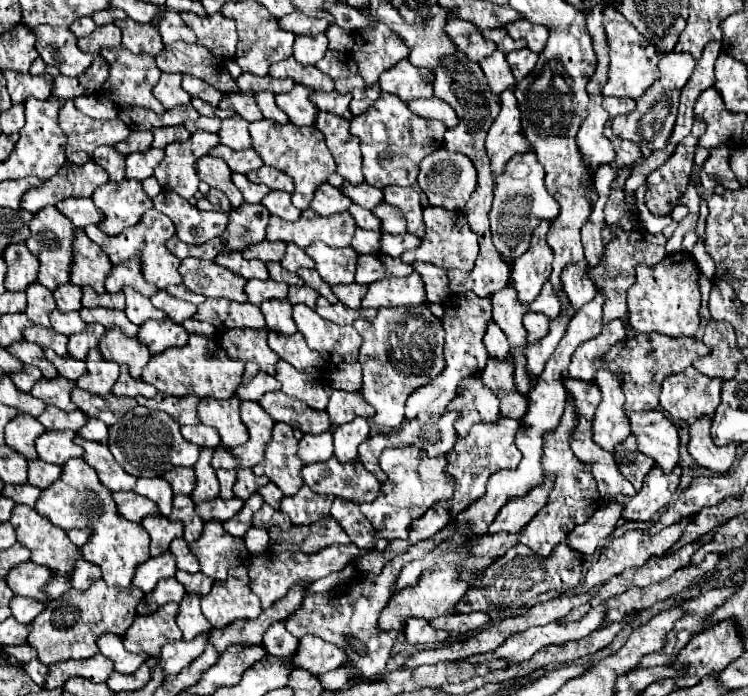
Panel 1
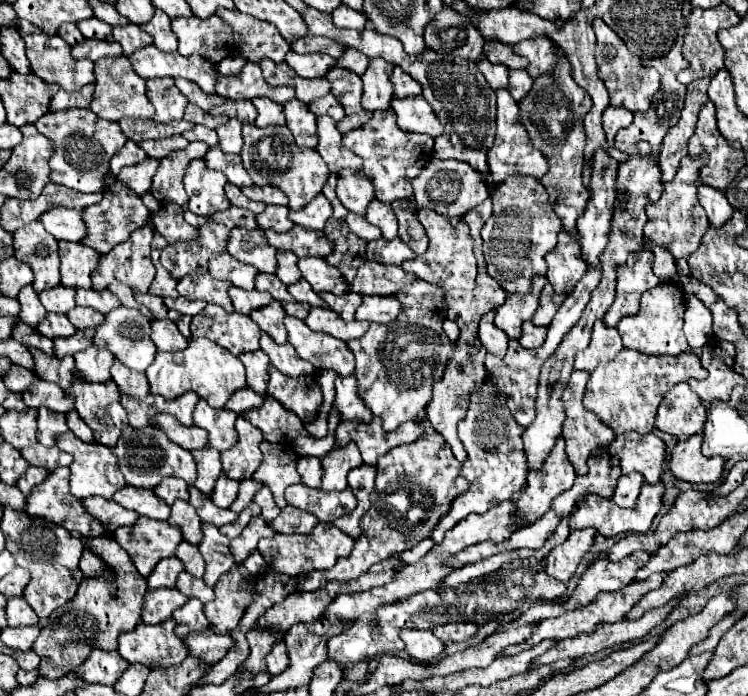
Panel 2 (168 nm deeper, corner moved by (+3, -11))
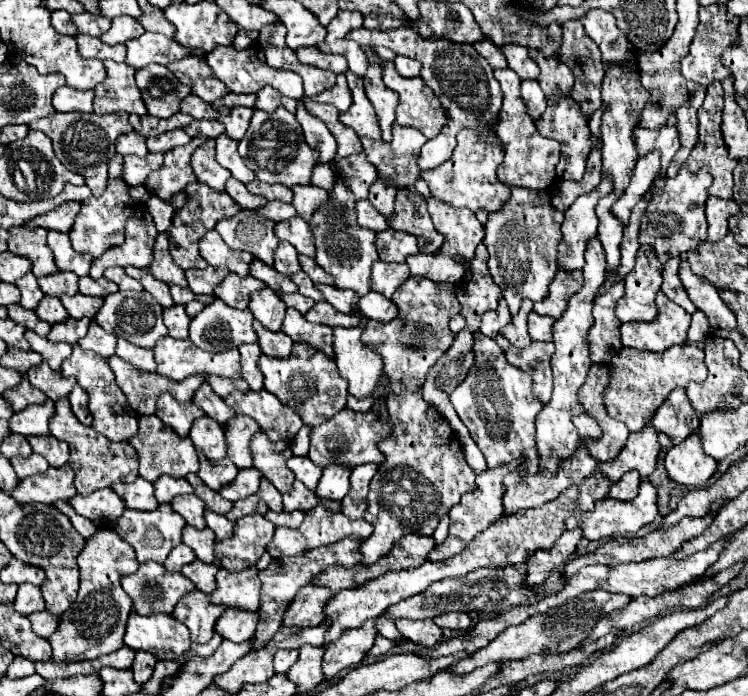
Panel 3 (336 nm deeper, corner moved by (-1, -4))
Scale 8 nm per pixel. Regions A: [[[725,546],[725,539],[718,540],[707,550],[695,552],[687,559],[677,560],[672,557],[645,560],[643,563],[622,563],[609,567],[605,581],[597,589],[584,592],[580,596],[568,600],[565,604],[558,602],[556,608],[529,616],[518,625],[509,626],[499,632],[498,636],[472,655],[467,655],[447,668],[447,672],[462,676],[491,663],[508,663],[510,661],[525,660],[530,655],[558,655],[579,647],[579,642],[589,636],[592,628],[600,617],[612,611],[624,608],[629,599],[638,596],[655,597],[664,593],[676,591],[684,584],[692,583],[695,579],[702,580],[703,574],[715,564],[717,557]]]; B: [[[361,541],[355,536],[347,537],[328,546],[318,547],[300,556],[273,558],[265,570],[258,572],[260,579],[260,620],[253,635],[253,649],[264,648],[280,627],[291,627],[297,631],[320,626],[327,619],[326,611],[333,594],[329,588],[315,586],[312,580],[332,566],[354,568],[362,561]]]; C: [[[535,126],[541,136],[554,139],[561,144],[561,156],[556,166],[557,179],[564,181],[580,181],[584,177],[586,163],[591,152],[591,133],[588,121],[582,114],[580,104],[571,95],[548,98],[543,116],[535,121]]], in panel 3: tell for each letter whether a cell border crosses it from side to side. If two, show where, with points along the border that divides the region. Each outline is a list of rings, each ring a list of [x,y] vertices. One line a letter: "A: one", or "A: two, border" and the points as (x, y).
A: two, border (598, 587), (606, 591), (624, 594), (629, 598)
B: two, border (311, 583), (306, 583), (295, 594), (283, 614), (281, 626)
C: one

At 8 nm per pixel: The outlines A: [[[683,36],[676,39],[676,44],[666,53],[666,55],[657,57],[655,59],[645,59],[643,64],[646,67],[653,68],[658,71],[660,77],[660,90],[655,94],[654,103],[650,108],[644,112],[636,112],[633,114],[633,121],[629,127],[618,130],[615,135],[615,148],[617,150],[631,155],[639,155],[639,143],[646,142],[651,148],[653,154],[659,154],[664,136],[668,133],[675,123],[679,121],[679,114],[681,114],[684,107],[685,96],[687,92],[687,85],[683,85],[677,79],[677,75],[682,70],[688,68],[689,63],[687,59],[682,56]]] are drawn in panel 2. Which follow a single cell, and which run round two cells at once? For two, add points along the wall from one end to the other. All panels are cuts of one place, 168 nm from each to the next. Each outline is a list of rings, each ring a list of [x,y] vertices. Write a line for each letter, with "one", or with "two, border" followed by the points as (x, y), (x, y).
A: one

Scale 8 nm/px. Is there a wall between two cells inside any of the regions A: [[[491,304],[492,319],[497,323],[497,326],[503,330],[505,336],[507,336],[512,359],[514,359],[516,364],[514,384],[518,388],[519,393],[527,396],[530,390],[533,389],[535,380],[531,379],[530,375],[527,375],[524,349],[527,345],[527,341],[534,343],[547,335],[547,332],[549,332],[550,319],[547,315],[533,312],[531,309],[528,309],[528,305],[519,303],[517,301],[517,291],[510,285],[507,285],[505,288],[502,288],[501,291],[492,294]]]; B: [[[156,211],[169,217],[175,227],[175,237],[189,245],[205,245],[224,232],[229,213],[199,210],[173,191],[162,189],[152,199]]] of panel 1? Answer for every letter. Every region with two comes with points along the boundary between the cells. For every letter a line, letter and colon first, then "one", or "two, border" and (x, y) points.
A: two, border (527, 308), (521, 321), (527, 340)
B: one

